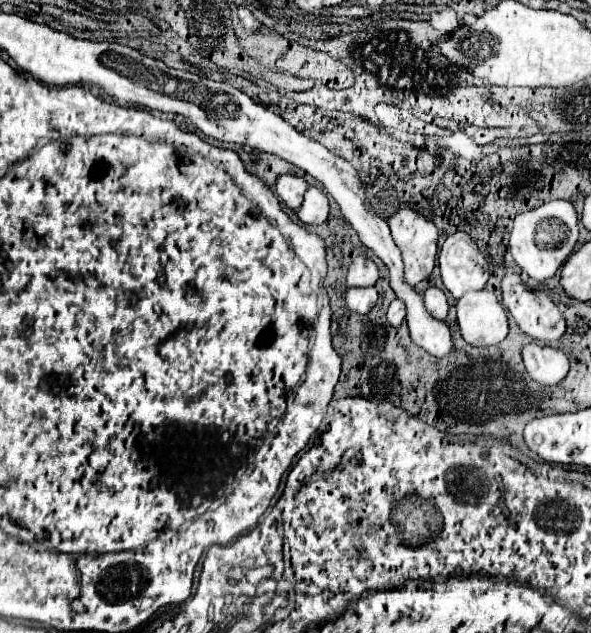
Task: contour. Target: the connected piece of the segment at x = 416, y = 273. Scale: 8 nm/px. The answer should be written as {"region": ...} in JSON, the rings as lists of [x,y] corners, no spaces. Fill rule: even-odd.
{"region":[[[408,207],[392,213],[388,217],[388,227],[394,243],[402,251],[406,265],[406,283],[414,287],[434,269],[440,233],[430,219]]]}

